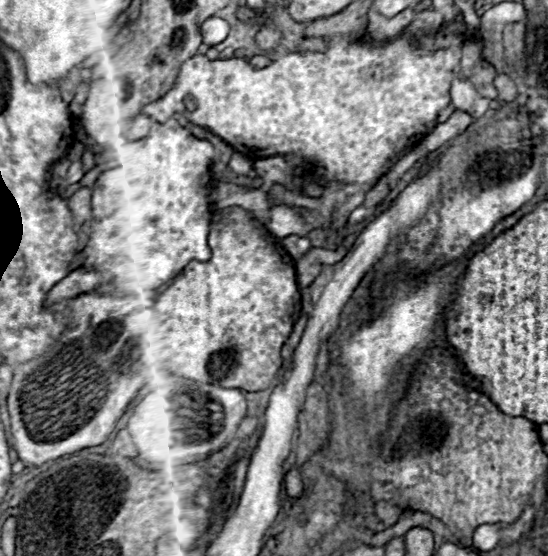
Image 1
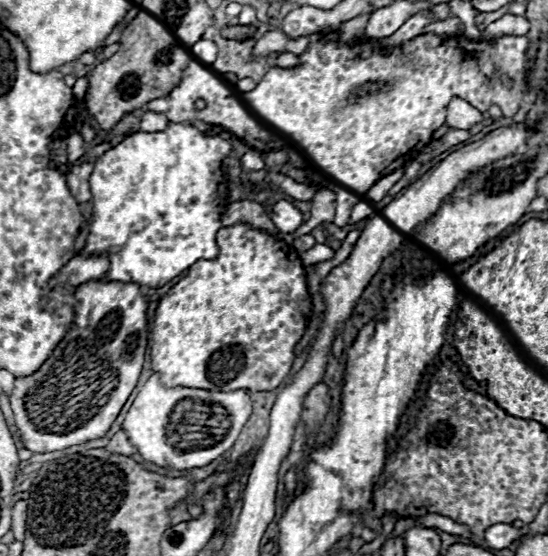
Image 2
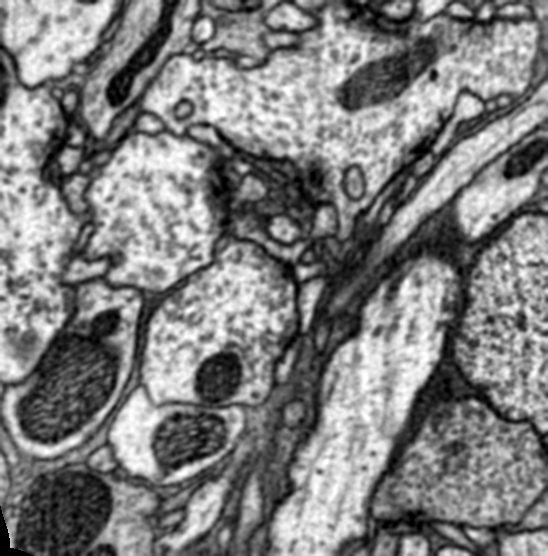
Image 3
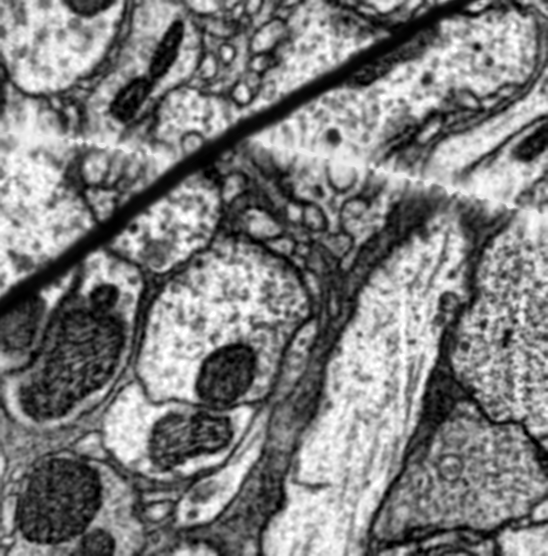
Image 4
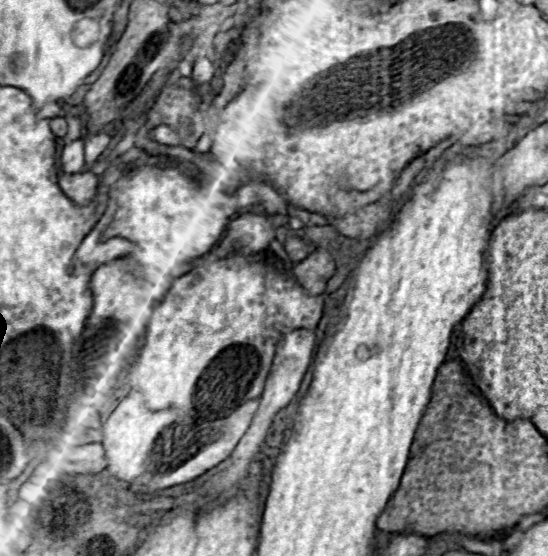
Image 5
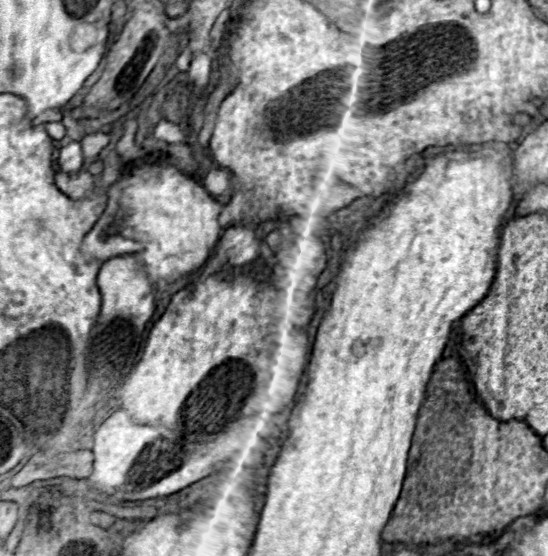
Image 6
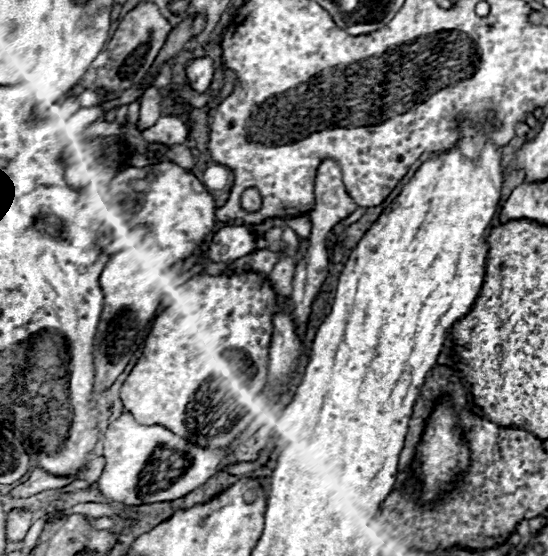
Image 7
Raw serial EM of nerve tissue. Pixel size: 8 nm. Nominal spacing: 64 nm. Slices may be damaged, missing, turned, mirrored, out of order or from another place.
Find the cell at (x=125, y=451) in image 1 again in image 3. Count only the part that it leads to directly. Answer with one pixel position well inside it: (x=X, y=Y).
(x=101, y=460)

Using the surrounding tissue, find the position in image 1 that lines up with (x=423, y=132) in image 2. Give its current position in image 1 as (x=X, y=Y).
(x=429, y=117)

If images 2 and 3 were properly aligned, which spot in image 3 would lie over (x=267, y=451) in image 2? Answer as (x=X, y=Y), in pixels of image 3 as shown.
(x=259, y=459)

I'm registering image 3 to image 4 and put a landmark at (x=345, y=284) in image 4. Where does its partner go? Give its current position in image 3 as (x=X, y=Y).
(x=339, y=299)

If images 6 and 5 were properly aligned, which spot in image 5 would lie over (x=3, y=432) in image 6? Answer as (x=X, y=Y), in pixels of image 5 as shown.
(x=2, y=440)

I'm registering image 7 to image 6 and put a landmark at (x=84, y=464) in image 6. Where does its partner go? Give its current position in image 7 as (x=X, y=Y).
(x=94, y=469)

